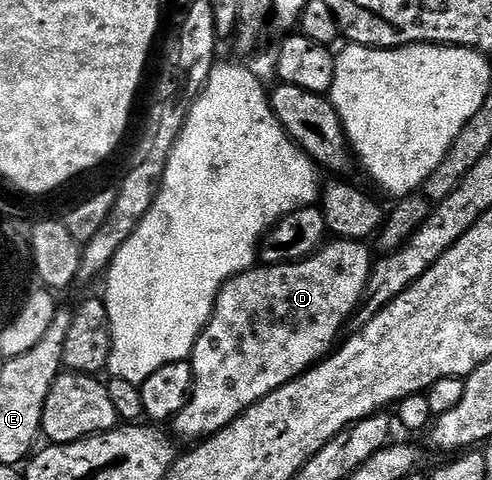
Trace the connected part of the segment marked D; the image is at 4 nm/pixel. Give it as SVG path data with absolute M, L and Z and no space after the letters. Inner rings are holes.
M331 240L299 262L276 266L256 264L230 278L219 289L211 319L191 349L191 397L173 420L176 439L202 440L227 429L227 425L242 416L250 406L256 406L265 396L286 382L300 378L306 370L328 357L335 337L350 323L352 312L363 301L367 290L373 257L365 247L363 242Z

